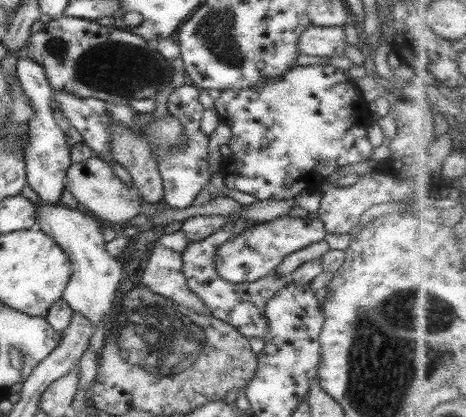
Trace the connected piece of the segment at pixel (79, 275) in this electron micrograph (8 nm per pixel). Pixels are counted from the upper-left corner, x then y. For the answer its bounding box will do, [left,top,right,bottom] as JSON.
[34,200,122,329]

